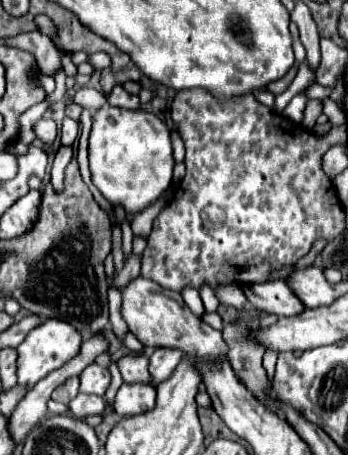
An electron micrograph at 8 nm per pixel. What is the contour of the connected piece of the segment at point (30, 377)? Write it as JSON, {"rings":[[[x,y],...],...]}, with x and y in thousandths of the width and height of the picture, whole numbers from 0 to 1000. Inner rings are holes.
{"rings":[[[126,701],[126,710],[98,723],[98,732],[86,732],[86,741],[75,741],[75,749],[63,749],[63,758],[52,758],[52,846],[75,851],[75,859],[86,859],[115,833],[126,833],[144,815],[178,807],[190,793],[201,793],[207,785],[224,780],[236,758],[236,741],[230,732],[190,705],[161,705],[161,701]]]}

